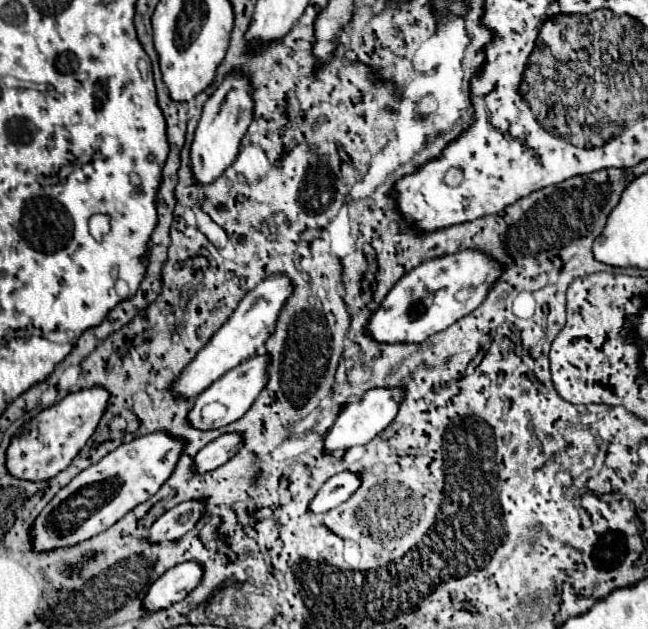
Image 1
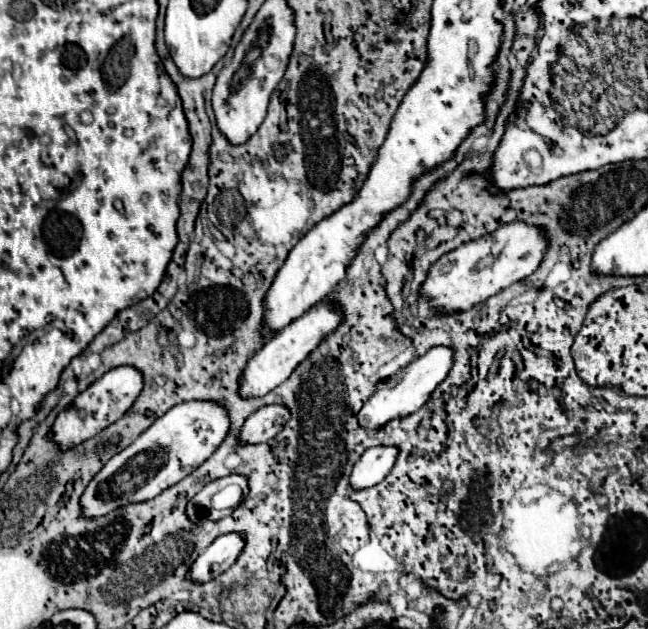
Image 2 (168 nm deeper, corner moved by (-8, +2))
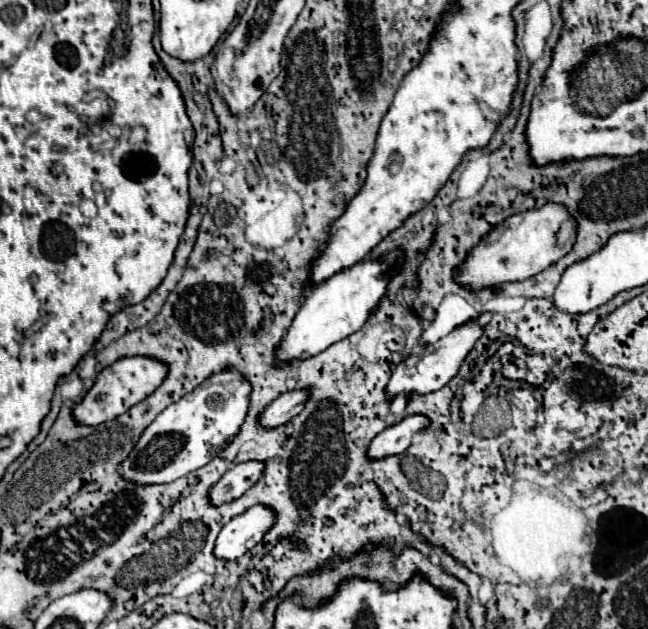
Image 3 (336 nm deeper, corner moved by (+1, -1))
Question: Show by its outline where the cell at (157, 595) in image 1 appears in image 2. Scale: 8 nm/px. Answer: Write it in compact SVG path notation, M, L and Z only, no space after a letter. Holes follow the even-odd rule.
M237 531L217 537L207 547L207 551L203 551L197 557L197 561L191 565L189 579L205 583L205 581L219 577L223 571L227 571L237 561L243 549L245 549L245 537Z

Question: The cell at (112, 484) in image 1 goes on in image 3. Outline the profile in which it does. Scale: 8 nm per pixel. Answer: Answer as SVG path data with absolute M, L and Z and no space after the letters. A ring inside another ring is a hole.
M224 370L212 374L196 390L182 396L178 402L162 410L154 422L142 432L138 444L120 464L120 476L138 486L168 484L182 478L204 464L208 464L220 450L224 450L240 430L248 408L250 384L236 374Z

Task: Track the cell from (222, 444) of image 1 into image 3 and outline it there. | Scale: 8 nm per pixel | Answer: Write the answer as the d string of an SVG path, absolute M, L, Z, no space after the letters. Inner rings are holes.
M302 390L284 392L260 412L258 424L266 430L288 424L290 418L300 414L300 410L304 408L304 402L306 402L306 392L302 392Z

